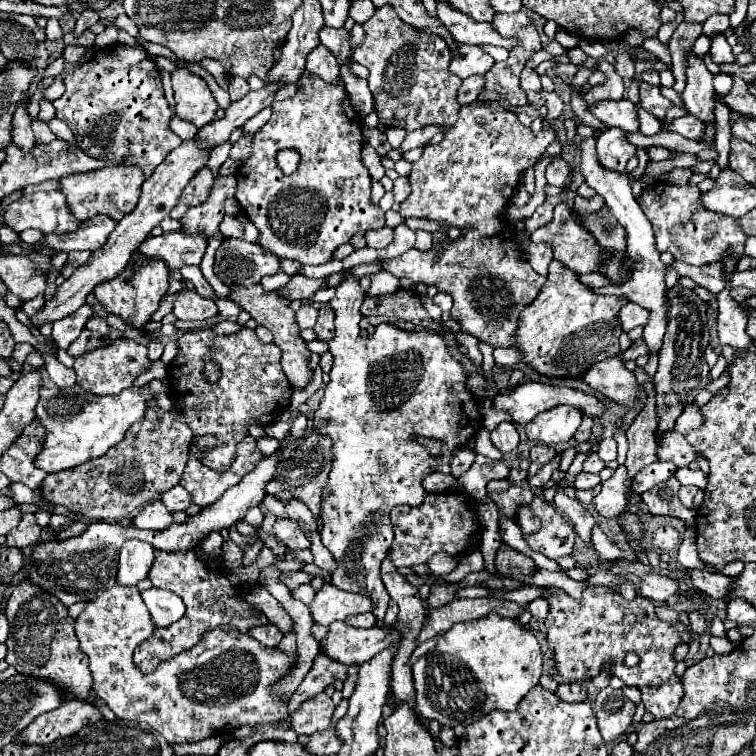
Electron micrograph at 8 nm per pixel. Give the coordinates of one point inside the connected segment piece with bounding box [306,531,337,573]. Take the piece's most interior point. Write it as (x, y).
(324, 559)

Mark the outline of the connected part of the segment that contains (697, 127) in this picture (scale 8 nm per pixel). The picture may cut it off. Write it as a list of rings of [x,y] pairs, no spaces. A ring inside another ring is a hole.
[[[685,115],[685,117],[673,119],[671,123],[667,123],[665,119],[661,119],[661,125],[663,125],[663,129],[679,133],[679,135],[683,135],[687,139],[699,139],[701,133],[705,131],[705,125],[697,117],[693,117],[693,115]]]

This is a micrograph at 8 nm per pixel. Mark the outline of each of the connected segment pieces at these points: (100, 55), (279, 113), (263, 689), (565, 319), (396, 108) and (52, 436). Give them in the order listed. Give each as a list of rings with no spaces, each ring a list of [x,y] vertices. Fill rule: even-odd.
[[[113,43],[103,49],[97,49],[97,53],[85,65],[81,65],[79,69],[75,69],[65,77],[65,87],[67,91],[63,93],[63,97],[53,101],[53,107],[57,111],[55,117],[71,127],[77,139],[77,147],[83,149],[89,157],[117,161],[117,165],[125,167],[139,167],[145,179],[149,179],[153,169],[175,147],[181,145],[181,139],[169,129],[173,111],[167,107],[161,75],[151,57],[139,45]]]
[[[309,71],[301,73],[297,81],[297,93],[285,101],[273,103],[271,119],[253,135],[251,155],[235,175],[235,199],[239,201],[247,219],[257,227],[257,243],[279,257],[309,265],[323,265],[331,261],[333,251],[347,243],[355,233],[381,229],[385,225],[385,213],[379,205],[371,203],[371,177],[361,163],[361,149],[361,117],[353,111],[345,87],[329,85]],[[281,149],[297,149],[301,153],[297,175],[281,173],[277,165],[277,153]]]
[[[115,585],[101,593],[97,599],[89,601],[87,607],[75,621],[75,635],[81,643],[81,651],[89,657],[89,667],[93,673],[93,691],[103,699],[119,719],[147,723],[159,731],[169,745],[173,743],[197,743],[215,735],[229,733],[243,725],[265,725],[285,721],[289,715],[289,699],[275,697],[271,687],[285,679],[295,667],[297,659],[291,659],[285,651],[277,647],[265,647],[247,633],[241,633],[233,627],[217,627],[203,635],[201,643],[193,649],[187,649],[167,661],[163,661],[153,673],[143,675],[135,669],[133,651],[153,633],[155,625],[145,609],[145,603],[139,597],[137,587],[133,585]]]
[[[559,261],[549,265],[549,275],[521,319],[515,333],[515,347],[521,351],[521,363],[545,377],[581,379],[585,369],[609,357],[617,357],[621,325],[617,311],[625,305],[625,297],[595,295],[589,287],[577,281],[577,273],[565,269]]]
[[[391,5],[375,9],[375,15],[363,23],[365,39],[353,51],[353,59],[369,69],[369,89],[373,93],[375,111],[385,127],[401,127],[405,131],[441,125],[449,129],[457,121],[459,101],[457,89],[461,79],[449,71],[451,51],[437,35],[427,35],[405,25]]]
[[[153,379],[145,387],[129,387],[113,397],[97,397],[83,391],[79,385],[67,389],[49,389],[41,387],[41,397],[35,409],[35,417],[45,427],[47,435],[43,439],[43,449],[35,457],[35,465],[45,473],[57,473],[83,465],[89,459],[103,457],[117,441],[123,439],[125,431],[139,419],[143,419],[147,409],[147,399],[153,399],[153,393],[167,391],[167,385],[159,379]]]

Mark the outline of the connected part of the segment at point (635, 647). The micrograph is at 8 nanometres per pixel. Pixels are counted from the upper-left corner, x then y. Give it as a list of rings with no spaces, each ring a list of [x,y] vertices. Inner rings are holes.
[[[587,585],[581,599],[569,597],[563,589],[549,589],[545,599],[549,601],[549,617],[545,619],[547,641],[561,677],[569,681],[589,681],[599,675],[607,659],[613,659],[611,673],[623,679],[625,685],[637,685],[641,689],[649,713],[655,717],[671,717],[671,713],[675,713],[683,697],[683,685],[673,673],[673,651],[681,643],[681,635],[669,623],[657,619],[649,599],[637,595],[627,601],[601,585]],[[629,651],[639,655],[641,661],[637,667],[623,665],[623,657]]]

